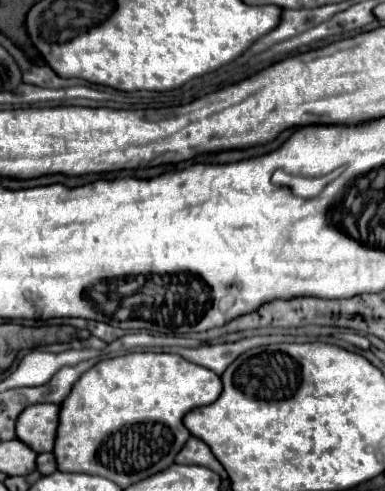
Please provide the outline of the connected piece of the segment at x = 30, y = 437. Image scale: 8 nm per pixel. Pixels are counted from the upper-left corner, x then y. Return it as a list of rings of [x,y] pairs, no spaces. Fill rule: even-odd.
[[[29,405],[17,419],[17,439],[37,453],[53,451],[59,421],[59,405]]]

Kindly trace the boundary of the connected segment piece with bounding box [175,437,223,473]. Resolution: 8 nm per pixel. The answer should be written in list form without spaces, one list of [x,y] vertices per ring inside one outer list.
[[[191,437],[185,443],[185,447],[179,451],[175,463],[181,463],[181,465],[203,465],[203,467],[209,467],[215,473],[223,471],[221,463],[215,459],[211,449],[197,437]]]

